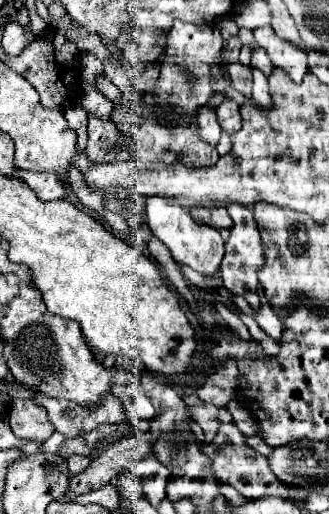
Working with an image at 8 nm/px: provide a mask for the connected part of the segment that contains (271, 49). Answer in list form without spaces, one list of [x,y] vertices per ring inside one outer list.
[[[271,26],[255,28],[253,36],[255,36],[257,44],[267,50],[273,66],[283,68],[293,78],[293,82],[301,82],[303,74],[309,68],[303,48],[297,48],[297,46],[281,40]]]

